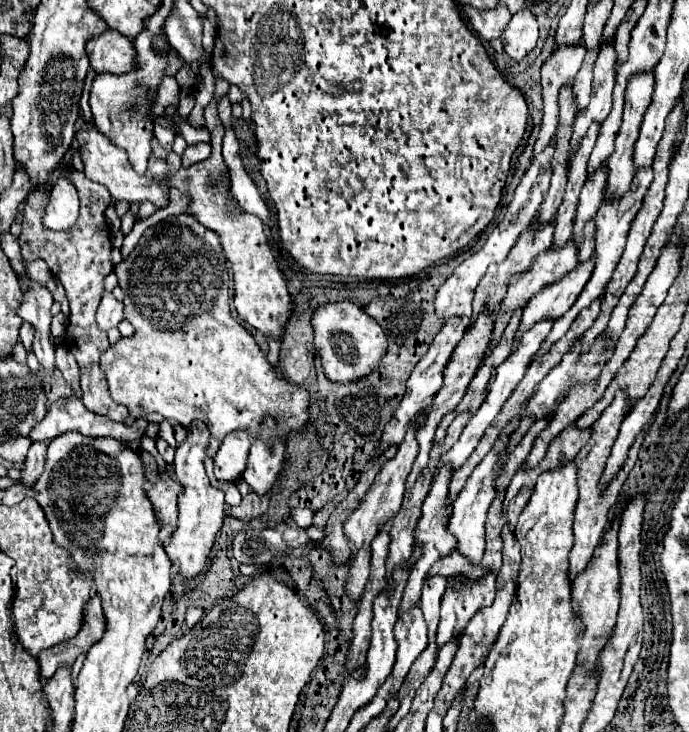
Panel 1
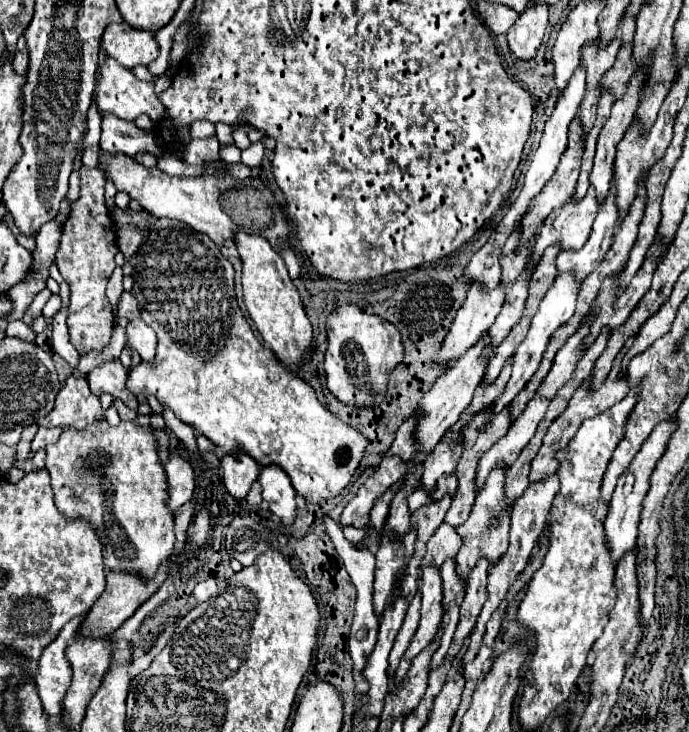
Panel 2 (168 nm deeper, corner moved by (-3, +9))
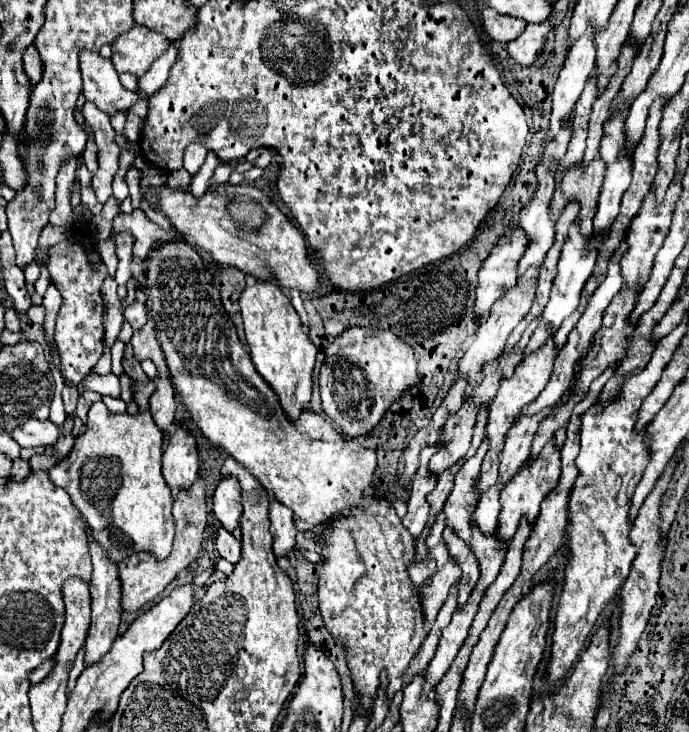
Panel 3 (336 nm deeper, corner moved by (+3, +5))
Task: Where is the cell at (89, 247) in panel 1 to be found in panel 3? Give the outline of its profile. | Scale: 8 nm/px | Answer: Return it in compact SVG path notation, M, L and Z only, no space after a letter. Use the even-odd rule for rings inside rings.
M72 240L74 244L56 244L48 252L48 270L52 284L58 288L62 296L62 308L56 318L56 334L54 340L58 344L60 352L60 372L68 386L78 386L86 374L96 366L98 358L104 352L104 326L102 326L102 314L104 314L104 302L102 302L102 282L106 278L106 266L102 270L92 270L88 256L84 252L84 246L78 244L78 240Z

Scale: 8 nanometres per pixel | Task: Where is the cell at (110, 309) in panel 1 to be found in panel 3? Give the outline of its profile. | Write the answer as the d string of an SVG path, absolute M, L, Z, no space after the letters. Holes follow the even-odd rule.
M132 302L132 304L126 306L126 310L124 310L124 318L132 324L134 330L142 328L142 326L148 322L148 310L146 310L146 304Z

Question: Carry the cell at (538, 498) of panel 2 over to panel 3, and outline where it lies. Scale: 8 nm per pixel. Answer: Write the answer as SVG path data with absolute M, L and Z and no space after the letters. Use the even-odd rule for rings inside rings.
M548 440L548 444L542 448L540 456L534 458L532 462L528 462L526 466L520 466L520 470L508 480L508 484L502 488L500 492L500 504L502 504L502 512L500 512L500 524L498 524L498 534L502 538L502 542L510 542L518 522L522 516L528 518L530 524L534 524L538 512L540 512L540 502L544 500L544 496L548 496L554 486L558 484L560 478L560 448L556 444L556 440Z

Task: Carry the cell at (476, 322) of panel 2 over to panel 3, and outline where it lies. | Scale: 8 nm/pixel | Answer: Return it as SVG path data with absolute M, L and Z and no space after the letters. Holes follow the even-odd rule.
M516 226L512 230L512 238L502 238L492 248L490 256L484 260L478 272L478 288L476 288L476 314L484 318L484 314L492 308L492 304L510 288L516 286L518 278L518 262L524 256L524 246L528 246L528 236L524 230Z

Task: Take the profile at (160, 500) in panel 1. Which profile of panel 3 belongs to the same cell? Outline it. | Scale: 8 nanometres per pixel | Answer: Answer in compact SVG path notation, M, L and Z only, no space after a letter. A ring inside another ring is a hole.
M178 424L172 432L168 446L162 456L162 474L168 486L178 492L182 488L190 488L198 478L198 448L194 436Z

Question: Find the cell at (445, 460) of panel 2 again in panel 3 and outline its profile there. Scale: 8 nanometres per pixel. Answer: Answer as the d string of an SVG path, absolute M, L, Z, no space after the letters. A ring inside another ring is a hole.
M476 404L474 408L460 408L448 422L442 434L442 442L448 444L442 448L440 454L436 454L432 458L432 470L436 470L436 474L440 474L442 470L446 470L448 466L456 464L470 448L472 444L472 434L474 434L474 426L476 426Z

